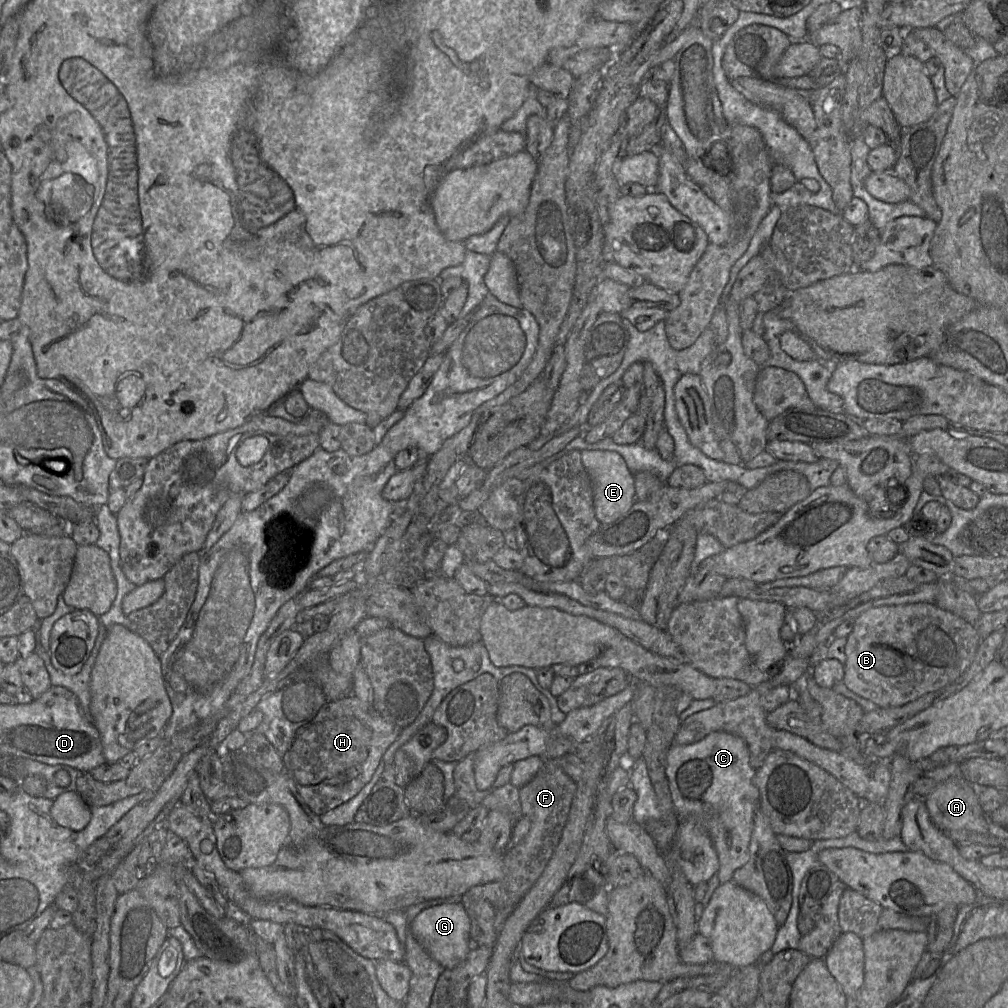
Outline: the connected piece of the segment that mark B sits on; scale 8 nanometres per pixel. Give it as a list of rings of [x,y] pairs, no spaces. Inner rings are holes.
[[[936,603],[871,607],[854,619],[853,629],[847,636],[842,682],[849,690],[880,708],[900,707],[955,682],[970,666],[981,640],[974,625],[941,609]]]

